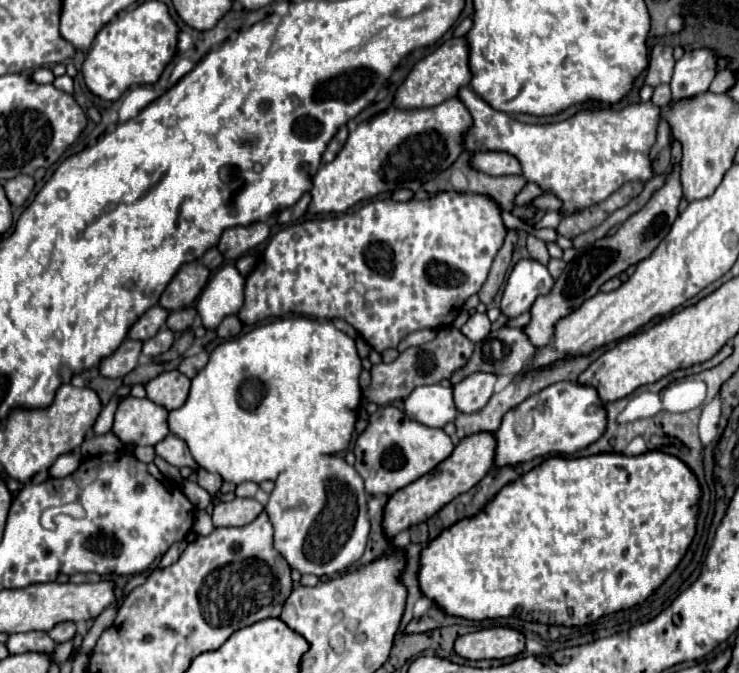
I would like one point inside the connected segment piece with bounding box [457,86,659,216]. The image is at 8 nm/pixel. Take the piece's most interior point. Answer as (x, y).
(583, 160)

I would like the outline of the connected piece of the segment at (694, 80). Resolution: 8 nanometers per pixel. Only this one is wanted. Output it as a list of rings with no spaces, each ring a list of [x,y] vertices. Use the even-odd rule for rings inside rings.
[[[691,50],[675,64],[671,78],[671,101],[677,102],[685,96],[695,96],[707,92],[709,84],[715,78],[715,60],[717,56],[711,50]]]

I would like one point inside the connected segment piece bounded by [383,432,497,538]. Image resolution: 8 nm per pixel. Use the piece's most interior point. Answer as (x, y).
(473, 457)

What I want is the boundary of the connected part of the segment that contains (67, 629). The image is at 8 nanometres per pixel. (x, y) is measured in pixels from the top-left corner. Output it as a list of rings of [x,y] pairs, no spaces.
[[[61,622],[61,624],[57,624],[55,628],[49,630],[49,636],[51,636],[57,644],[67,642],[67,640],[71,640],[71,638],[75,636],[75,624],[73,624],[73,622]]]

